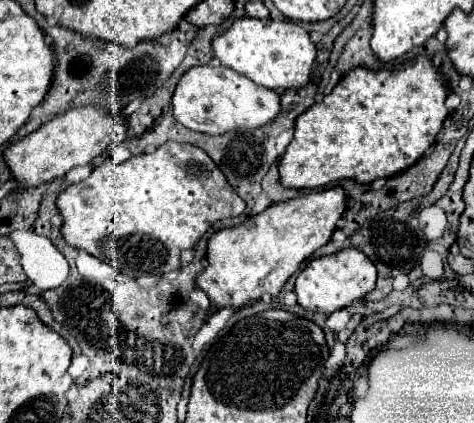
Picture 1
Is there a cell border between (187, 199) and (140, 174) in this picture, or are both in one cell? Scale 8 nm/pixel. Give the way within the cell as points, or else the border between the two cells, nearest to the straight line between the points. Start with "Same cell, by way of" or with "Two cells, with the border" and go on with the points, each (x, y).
Same cell, by way of (163, 181)

